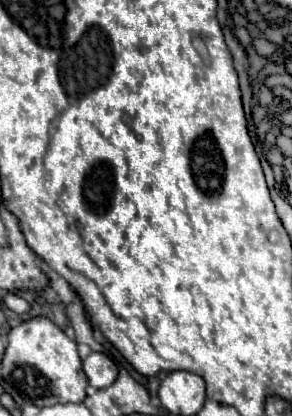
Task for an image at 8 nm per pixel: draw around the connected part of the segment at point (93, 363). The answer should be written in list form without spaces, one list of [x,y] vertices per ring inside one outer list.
[[[90,353],[84,361],[84,371],[88,377],[88,383],[96,389],[104,389],[108,385],[112,385],[112,381],[116,379],[116,365],[112,363],[110,357],[106,357],[104,353]]]

